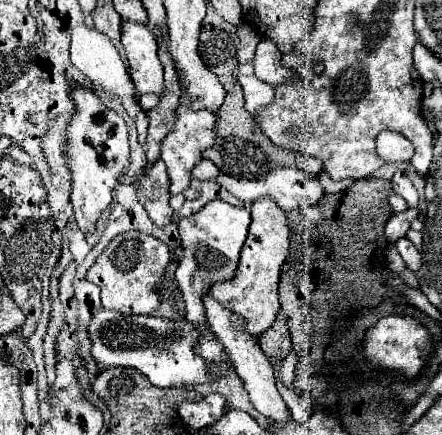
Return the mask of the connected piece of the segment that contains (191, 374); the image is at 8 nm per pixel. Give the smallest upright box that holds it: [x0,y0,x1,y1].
[88,309,212,387]

